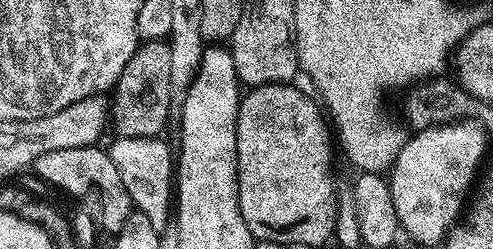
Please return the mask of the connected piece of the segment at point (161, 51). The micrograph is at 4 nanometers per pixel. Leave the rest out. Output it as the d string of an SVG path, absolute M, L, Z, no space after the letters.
M149 39L147 41L141 42L136 48L136 52L130 57L130 61L126 61L126 69L122 69L122 73L118 77L116 86L114 88L114 94L116 94L116 101L111 104L110 115L114 122L114 127L116 123L117 136L123 137L125 139L155 139L157 137L163 136L165 133L164 126L168 123L168 114L173 114L174 104L172 102L172 90L170 89L170 45L167 41L163 39Z

